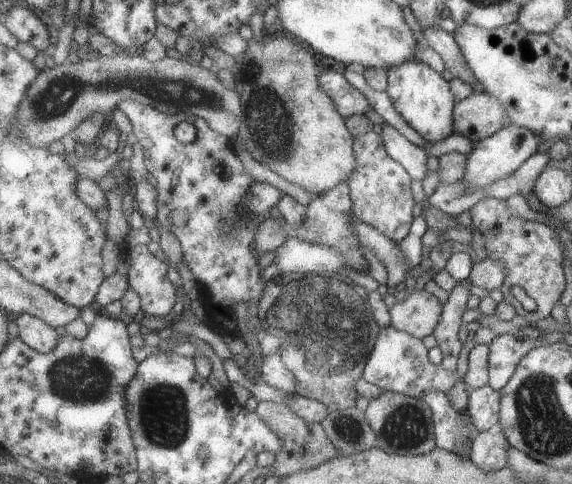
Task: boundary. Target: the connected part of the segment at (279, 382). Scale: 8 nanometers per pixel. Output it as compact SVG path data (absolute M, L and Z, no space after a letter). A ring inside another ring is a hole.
M282 348L277 349L274 354L263 357L262 361L261 381L285 393L296 395L298 379L295 373L287 367L282 357Z

